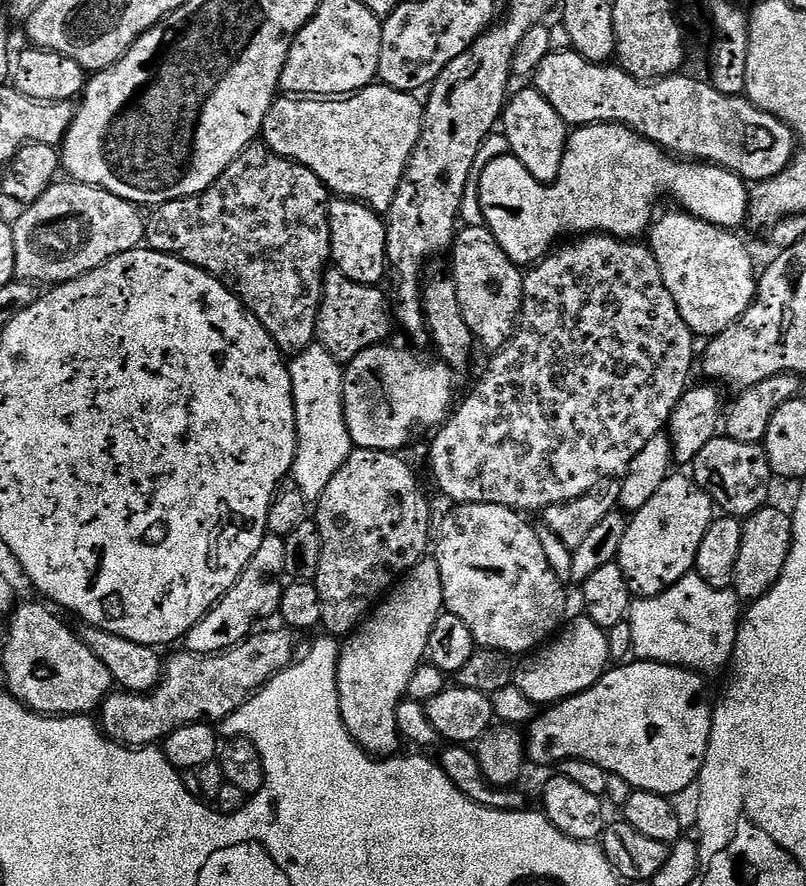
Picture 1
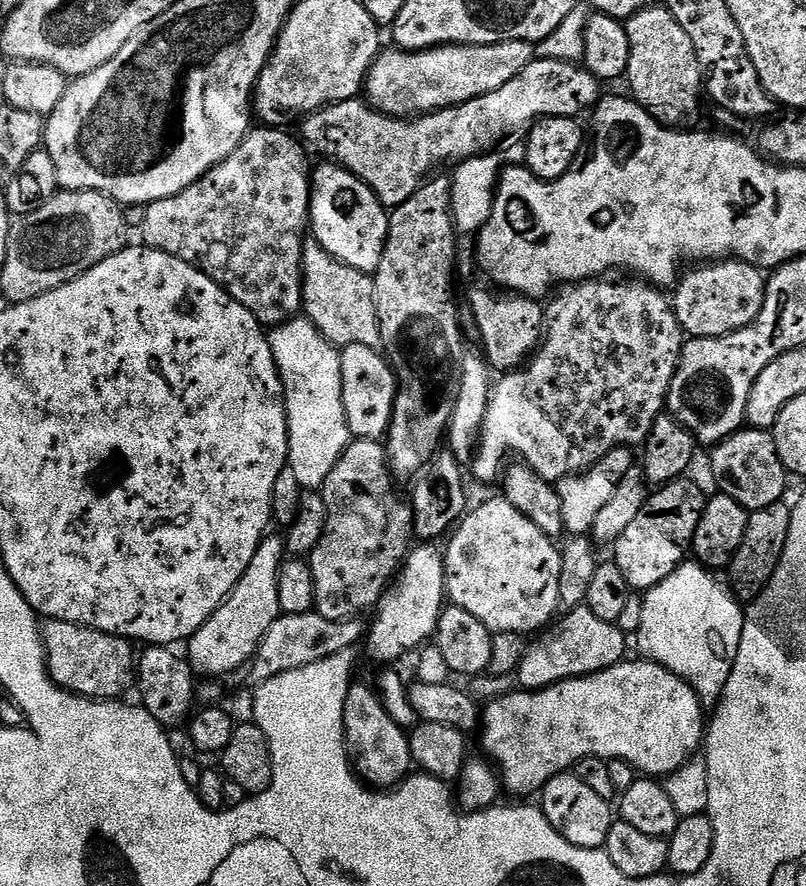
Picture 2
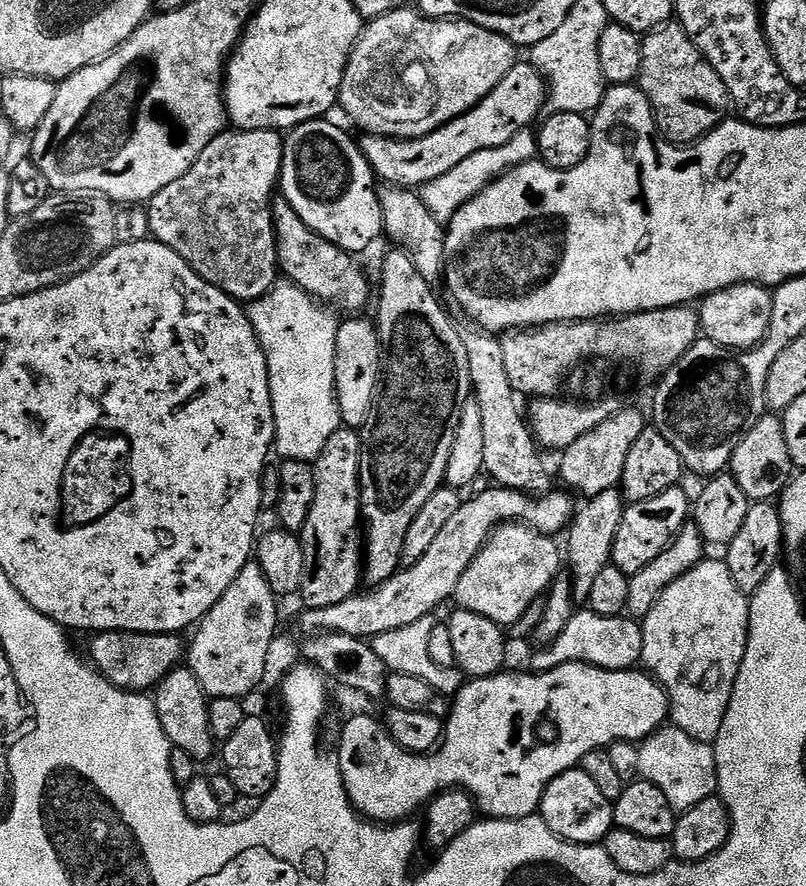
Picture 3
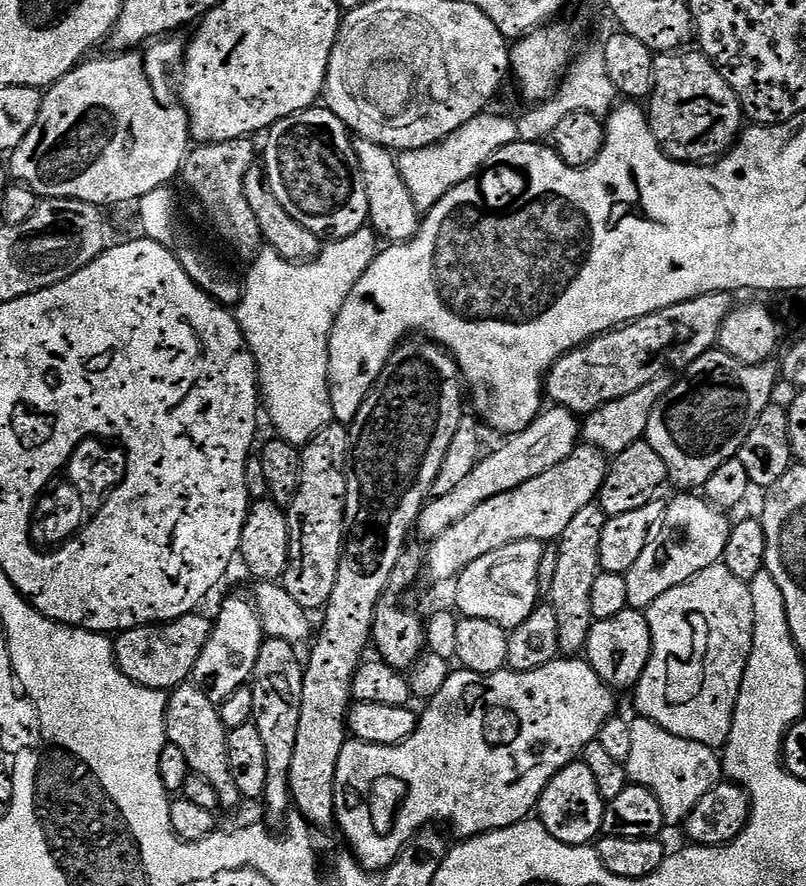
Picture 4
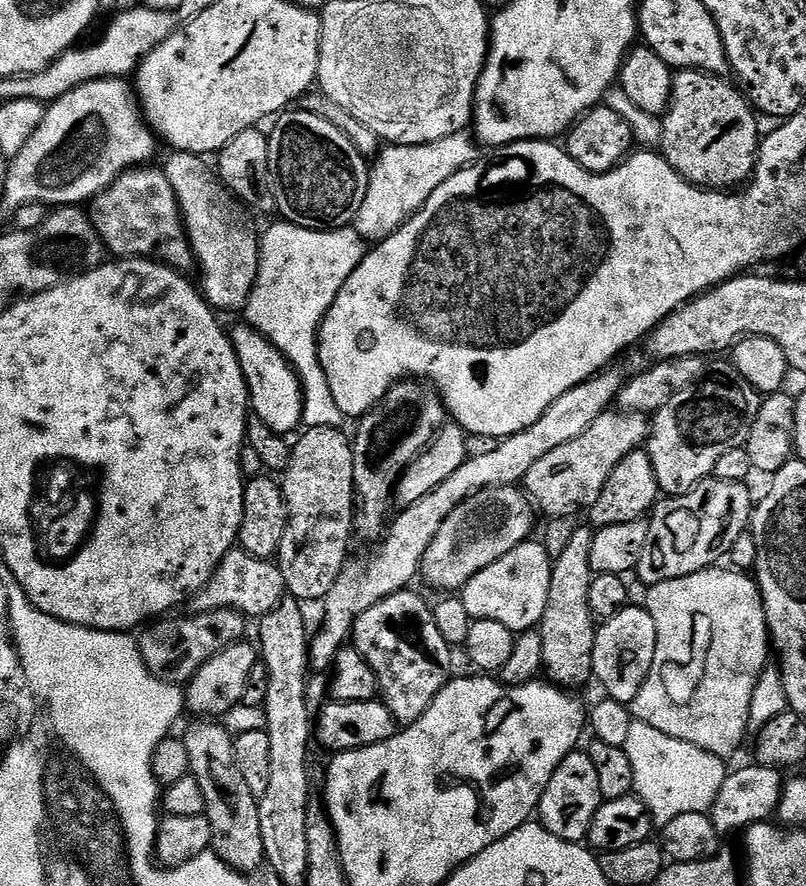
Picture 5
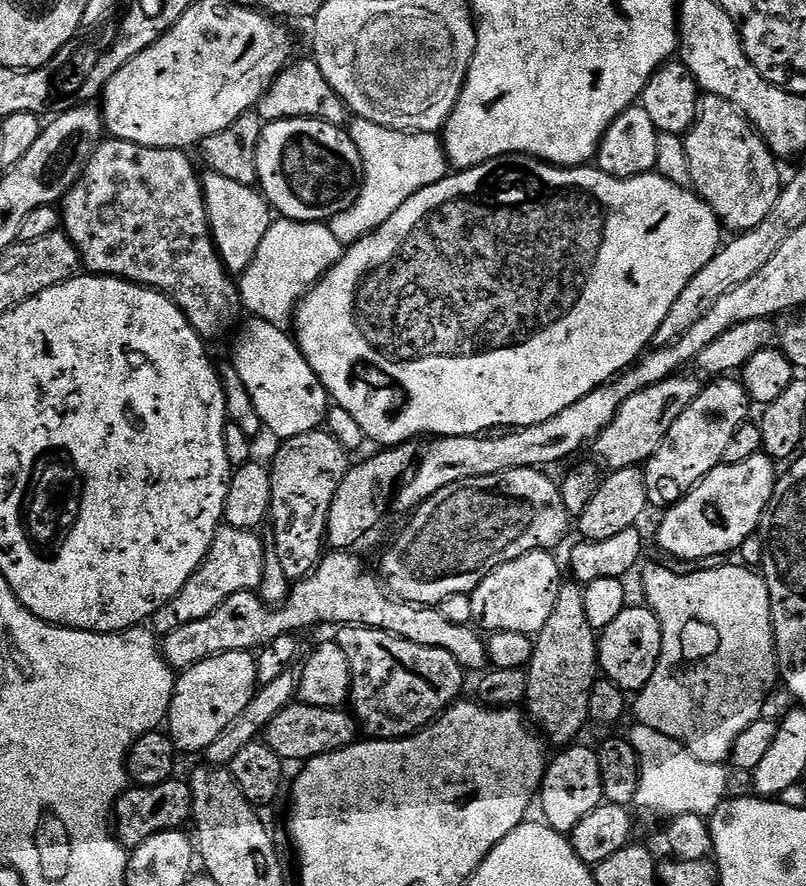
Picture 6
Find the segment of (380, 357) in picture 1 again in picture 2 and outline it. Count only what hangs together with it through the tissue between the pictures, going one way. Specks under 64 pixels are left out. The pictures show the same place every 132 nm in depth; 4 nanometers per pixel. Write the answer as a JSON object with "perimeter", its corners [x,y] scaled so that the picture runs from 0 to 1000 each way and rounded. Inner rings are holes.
{"perimeter":[[[429,391],[422,398],[424,409],[424,454],[429,458],[432,484],[448,497],[471,497],[480,489],[491,453],[491,422],[485,410],[468,394],[459,391]]]}

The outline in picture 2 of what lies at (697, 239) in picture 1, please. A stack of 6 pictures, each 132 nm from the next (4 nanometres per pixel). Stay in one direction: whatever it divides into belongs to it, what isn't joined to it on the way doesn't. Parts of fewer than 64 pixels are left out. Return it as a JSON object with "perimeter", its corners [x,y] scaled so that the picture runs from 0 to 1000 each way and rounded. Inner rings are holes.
{"perimeter":[[[900,291],[860,301],[850,306],[837,322],[839,358],[850,376],[866,384],[914,375],[940,359],[948,344],[949,324],[949,308],[917,291]]]}

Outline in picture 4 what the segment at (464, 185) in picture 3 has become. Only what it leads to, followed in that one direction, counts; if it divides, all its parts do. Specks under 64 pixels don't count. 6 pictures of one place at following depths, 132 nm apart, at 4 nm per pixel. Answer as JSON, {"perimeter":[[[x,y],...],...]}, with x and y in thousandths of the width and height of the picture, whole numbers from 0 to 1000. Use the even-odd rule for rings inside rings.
{"perimeter":[[[597,129],[583,133],[563,151],[558,151],[542,163],[535,163],[519,169],[495,173],[499,201],[504,201],[504,214],[514,223],[514,233],[522,242],[530,242],[563,210],[594,200],[605,181],[618,169],[644,159],[643,142],[634,131],[605,131]]]}

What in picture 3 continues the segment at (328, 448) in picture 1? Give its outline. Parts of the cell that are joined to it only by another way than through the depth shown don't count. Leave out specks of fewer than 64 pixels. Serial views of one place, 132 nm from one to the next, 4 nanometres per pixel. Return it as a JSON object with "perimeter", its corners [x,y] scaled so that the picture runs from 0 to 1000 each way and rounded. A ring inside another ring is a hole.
{"perimeter":[[[356,318],[344,319],[324,339],[311,340],[305,351],[330,400],[342,482],[341,514],[347,514],[349,520],[390,521],[409,499],[409,490],[424,482],[414,422],[417,378],[422,371],[418,353]]]}

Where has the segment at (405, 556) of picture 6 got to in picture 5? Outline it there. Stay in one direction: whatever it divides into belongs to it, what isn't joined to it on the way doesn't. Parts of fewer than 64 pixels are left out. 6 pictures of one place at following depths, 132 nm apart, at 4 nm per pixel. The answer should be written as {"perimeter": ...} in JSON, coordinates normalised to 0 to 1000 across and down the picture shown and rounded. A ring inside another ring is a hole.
{"perimeter":[[[629,546],[622,551],[599,551],[597,555],[589,555],[587,560],[572,567],[563,577],[553,585],[553,589],[548,589],[543,594],[543,603],[538,603],[538,612],[533,612],[533,616],[529,616],[529,625],[521,635],[521,650],[531,659],[537,659],[541,664],[552,664],[550,667],[556,670],[565,669],[567,666],[574,665],[578,657],[583,657],[583,652],[588,652],[588,648],[593,648],[593,643],[598,643],[603,639],[608,639],[613,634],[618,634],[618,630],[623,630],[628,625],[633,625],[633,621],[638,621],[644,614],[651,613],[656,608],[655,605],[660,600],[660,578],[663,579],[663,570],[654,559],[644,550]]]}

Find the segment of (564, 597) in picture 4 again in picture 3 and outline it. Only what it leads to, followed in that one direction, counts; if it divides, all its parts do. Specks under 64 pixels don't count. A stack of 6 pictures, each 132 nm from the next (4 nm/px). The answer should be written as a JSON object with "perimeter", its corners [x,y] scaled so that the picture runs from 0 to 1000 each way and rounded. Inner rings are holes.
{"perimeter":[[[764,551],[747,553],[747,558],[726,563],[723,568],[716,572],[702,600],[702,641],[710,647],[712,670],[720,679],[727,679],[732,675],[734,658],[741,655],[743,646],[752,643],[752,639],[759,634],[762,607],[767,607],[767,594],[772,594],[777,572],[773,559]]]}

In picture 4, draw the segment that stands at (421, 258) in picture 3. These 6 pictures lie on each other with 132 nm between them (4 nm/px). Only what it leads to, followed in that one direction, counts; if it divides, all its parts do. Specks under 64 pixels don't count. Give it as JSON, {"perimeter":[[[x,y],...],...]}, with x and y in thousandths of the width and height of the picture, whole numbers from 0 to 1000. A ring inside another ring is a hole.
{"perimeter":[[[437,153],[439,174],[444,178],[444,187],[454,205],[454,228],[457,229],[457,253],[473,272],[499,275],[515,269],[521,261],[524,242],[514,233],[514,223],[509,223],[509,214],[504,214],[504,201],[499,201],[496,182],[493,173],[485,167],[474,165],[459,156]]]}

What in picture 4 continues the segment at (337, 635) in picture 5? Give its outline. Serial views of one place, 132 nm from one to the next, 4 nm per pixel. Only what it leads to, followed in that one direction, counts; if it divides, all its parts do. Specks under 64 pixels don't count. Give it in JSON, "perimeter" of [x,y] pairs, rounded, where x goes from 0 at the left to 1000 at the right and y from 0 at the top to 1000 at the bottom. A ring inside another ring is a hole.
{"perimeter":[[[689,458],[671,464],[670,468],[653,485],[639,489],[632,501],[622,503],[617,510],[602,514],[588,526],[582,538],[558,553],[558,558],[532,563],[521,577],[519,600],[527,605],[531,612],[541,608],[553,599],[568,585],[578,585],[583,576],[588,576],[598,567],[613,562],[618,558],[636,555],[648,544],[658,544],[658,540],[667,540],[667,535],[677,535],[692,521],[702,521],[707,512],[722,497],[722,479],[715,466],[703,465],[701,460]]]}

